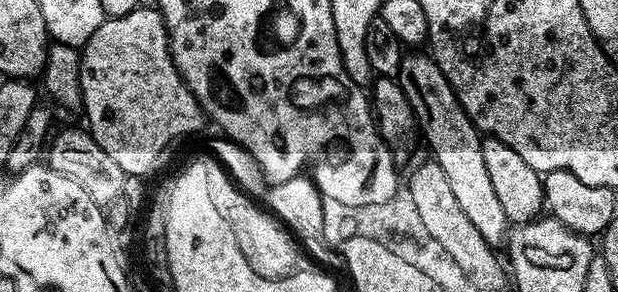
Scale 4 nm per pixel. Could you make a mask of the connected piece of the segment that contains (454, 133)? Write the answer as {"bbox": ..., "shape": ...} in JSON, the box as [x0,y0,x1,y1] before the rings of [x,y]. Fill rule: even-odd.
{"bbox":[396,51,511,247],"shape":[[[409,51],[399,63],[396,81],[401,85],[403,95],[407,95],[413,114],[417,116],[417,128],[420,136],[425,136],[429,144],[432,160],[443,167],[451,192],[455,194],[459,207],[463,207],[467,219],[475,223],[479,235],[489,246],[497,247],[506,240],[511,222],[499,203],[499,195],[495,195],[495,186],[491,183],[491,175],[483,163],[482,134],[473,125],[473,120],[465,114],[465,108],[459,103],[451,83],[444,77],[443,71],[434,58],[425,51]]]}

